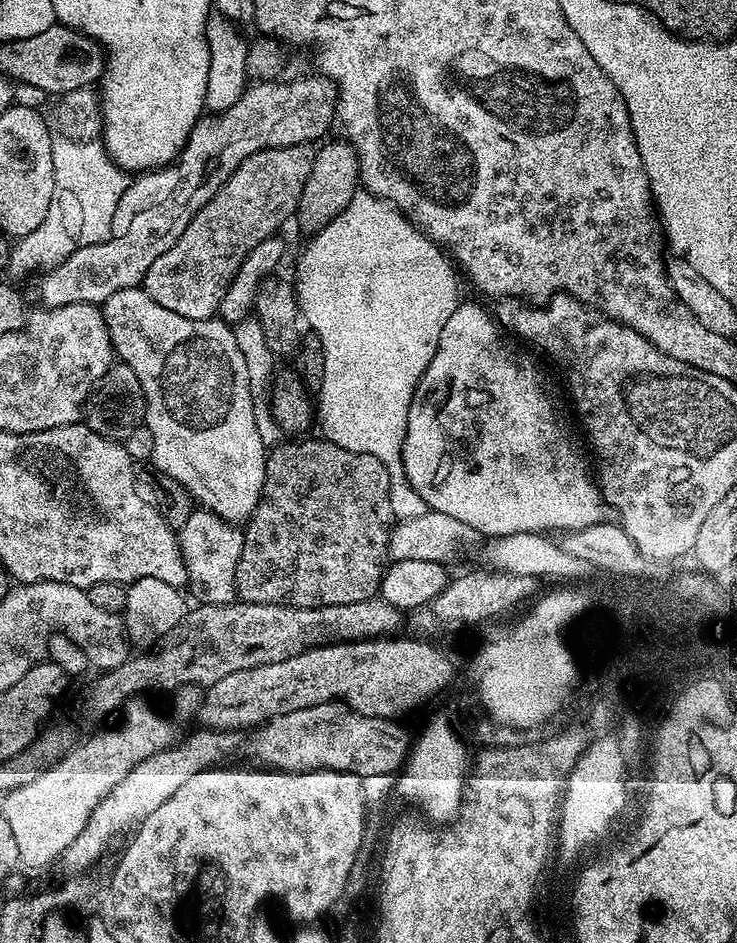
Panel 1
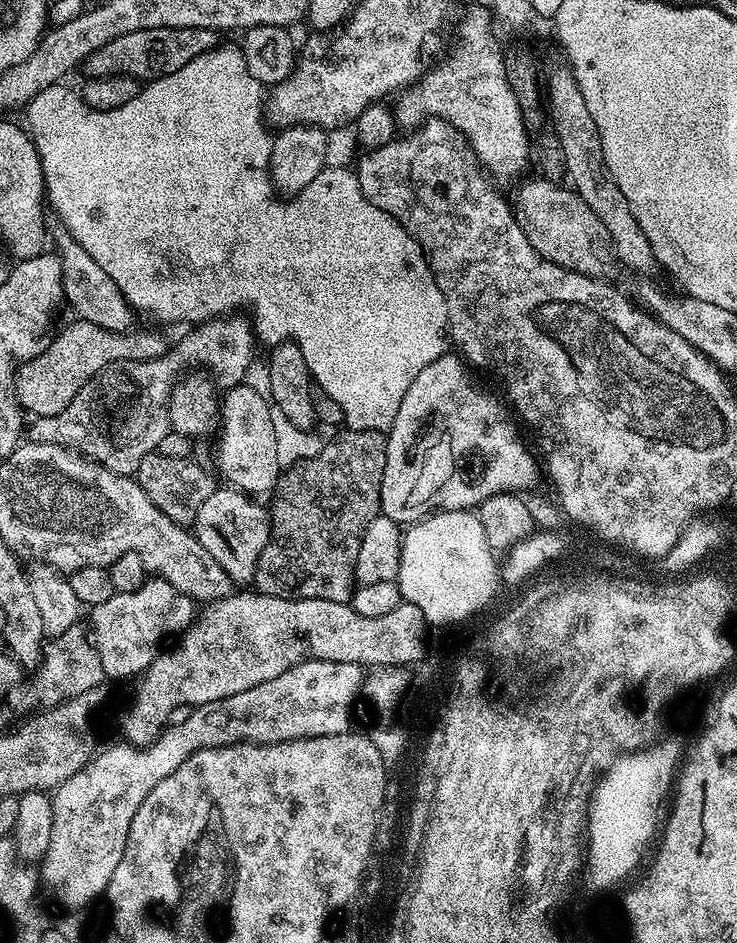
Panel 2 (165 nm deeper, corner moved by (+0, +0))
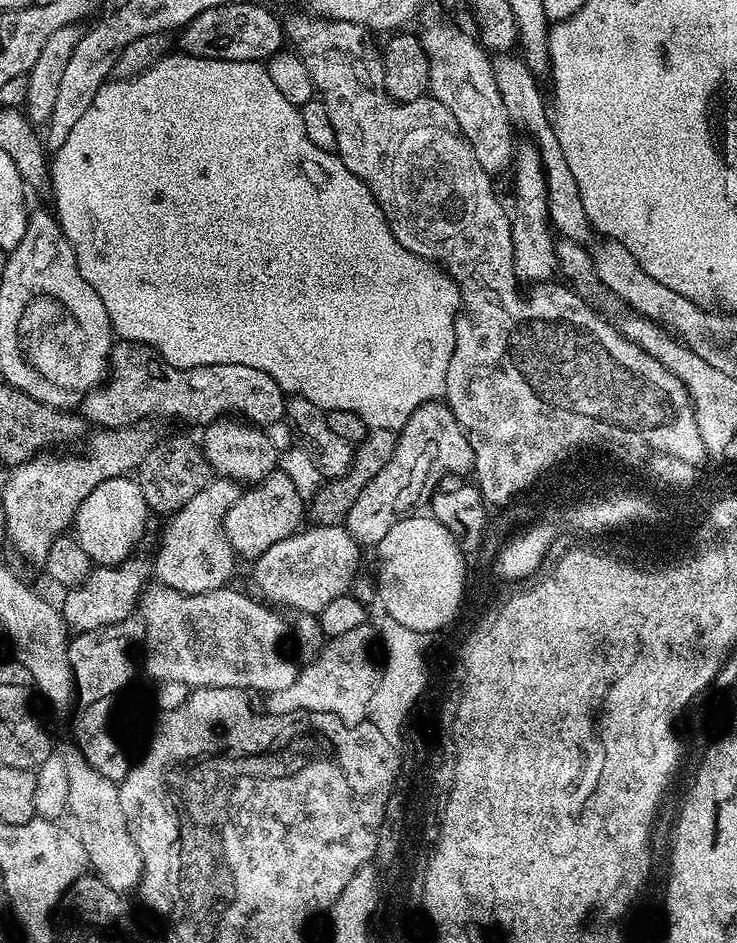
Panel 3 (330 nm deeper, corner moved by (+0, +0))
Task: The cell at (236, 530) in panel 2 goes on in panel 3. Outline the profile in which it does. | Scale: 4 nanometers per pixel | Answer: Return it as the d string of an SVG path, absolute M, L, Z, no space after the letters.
M275 470L261 483L241 491L240 497L230 506L224 519L224 533L237 557L255 558L261 556L274 542L290 538L301 527L300 519L306 512L306 501L299 497L294 482L281 470Z

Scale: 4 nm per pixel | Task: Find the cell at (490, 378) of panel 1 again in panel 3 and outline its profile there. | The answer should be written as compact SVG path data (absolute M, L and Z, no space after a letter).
M430 400L410 414L404 427L399 429L390 462L386 462L386 466L382 466L382 470L378 470L378 474L374 474L374 478L370 478L365 488L349 503L347 530L357 544L376 546L396 522L419 509L416 507L441 487L443 476L451 472L472 471L472 447L464 427L454 418L447 403Z

